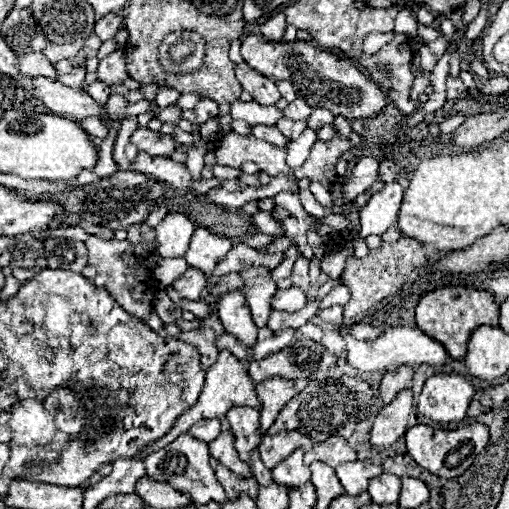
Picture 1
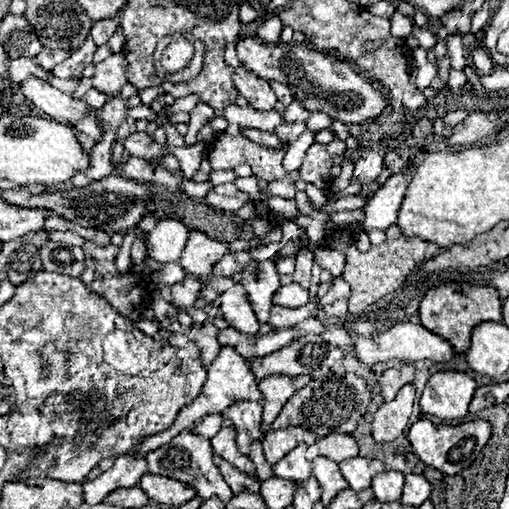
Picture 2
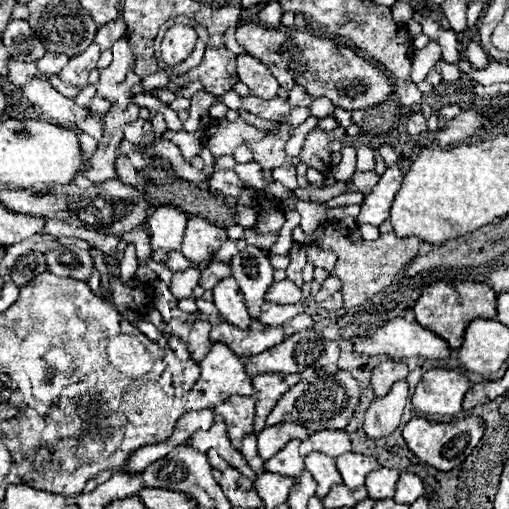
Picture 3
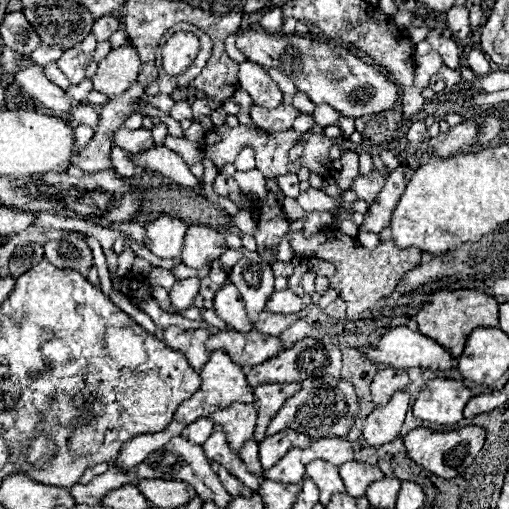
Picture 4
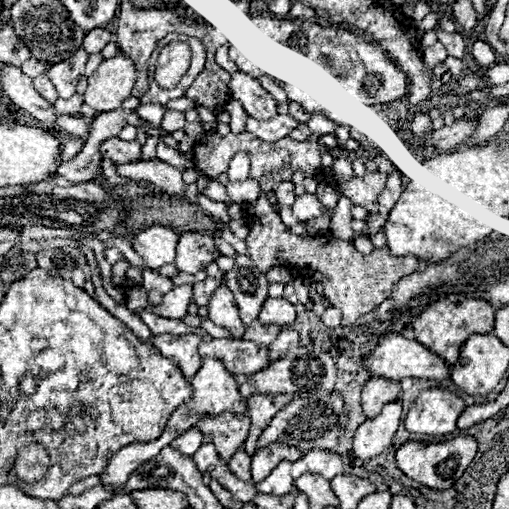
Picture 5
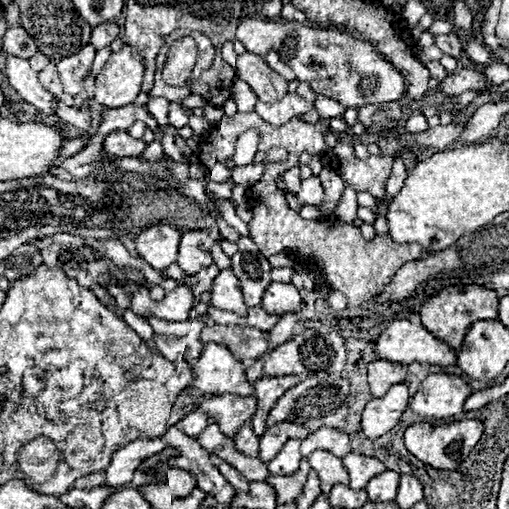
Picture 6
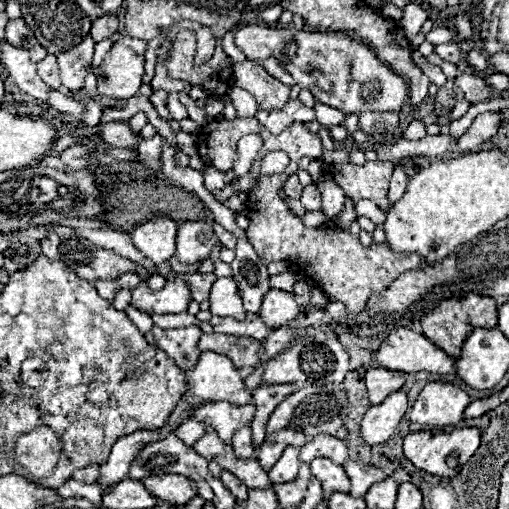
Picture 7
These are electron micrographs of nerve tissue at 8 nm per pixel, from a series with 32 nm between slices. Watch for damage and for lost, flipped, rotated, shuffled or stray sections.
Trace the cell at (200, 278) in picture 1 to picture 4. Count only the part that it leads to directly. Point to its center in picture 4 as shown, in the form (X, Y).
(182, 297)

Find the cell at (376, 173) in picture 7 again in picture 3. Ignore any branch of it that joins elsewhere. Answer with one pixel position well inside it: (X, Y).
(364, 182)

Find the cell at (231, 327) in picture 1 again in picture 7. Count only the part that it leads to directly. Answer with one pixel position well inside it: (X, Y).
(225, 300)

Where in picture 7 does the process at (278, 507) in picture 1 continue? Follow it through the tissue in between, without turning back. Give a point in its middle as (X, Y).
(289, 495)

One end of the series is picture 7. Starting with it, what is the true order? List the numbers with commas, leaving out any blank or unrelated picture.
7, 6, 5, 4, 3, 2, 1

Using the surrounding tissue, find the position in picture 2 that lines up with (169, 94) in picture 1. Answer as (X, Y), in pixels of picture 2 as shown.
(165, 99)

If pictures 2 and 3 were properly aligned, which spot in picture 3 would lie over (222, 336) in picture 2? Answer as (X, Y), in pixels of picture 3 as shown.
(216, 333)

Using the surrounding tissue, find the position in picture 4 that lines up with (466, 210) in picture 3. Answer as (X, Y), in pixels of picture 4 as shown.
(468, 218)

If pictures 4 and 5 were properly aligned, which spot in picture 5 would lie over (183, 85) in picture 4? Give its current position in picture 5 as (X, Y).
(176, 96)

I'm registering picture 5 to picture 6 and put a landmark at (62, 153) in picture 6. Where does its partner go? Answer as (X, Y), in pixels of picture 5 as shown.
(54, 158)

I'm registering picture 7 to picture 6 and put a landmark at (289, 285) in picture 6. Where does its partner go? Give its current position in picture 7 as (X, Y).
(289, 293)

